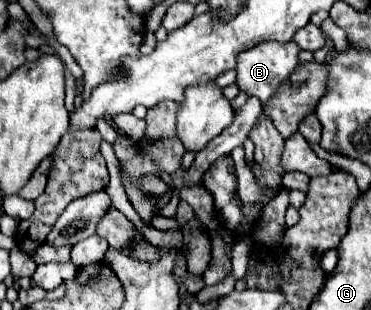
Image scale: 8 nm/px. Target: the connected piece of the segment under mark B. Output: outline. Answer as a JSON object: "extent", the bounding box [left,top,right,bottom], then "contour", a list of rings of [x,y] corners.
{"extent":[237,42,301,102],"contour":[[[263,42],[253,46],[251,50],[241,52],[237,60],[237,86],[249,96],[257,96],[261,102],[267,102],[271,96],[277,94],[279,86],[287,82],[287,78],[299,66],[299,52],[301,48],[295,42],[287,42],[287,44]]]}

